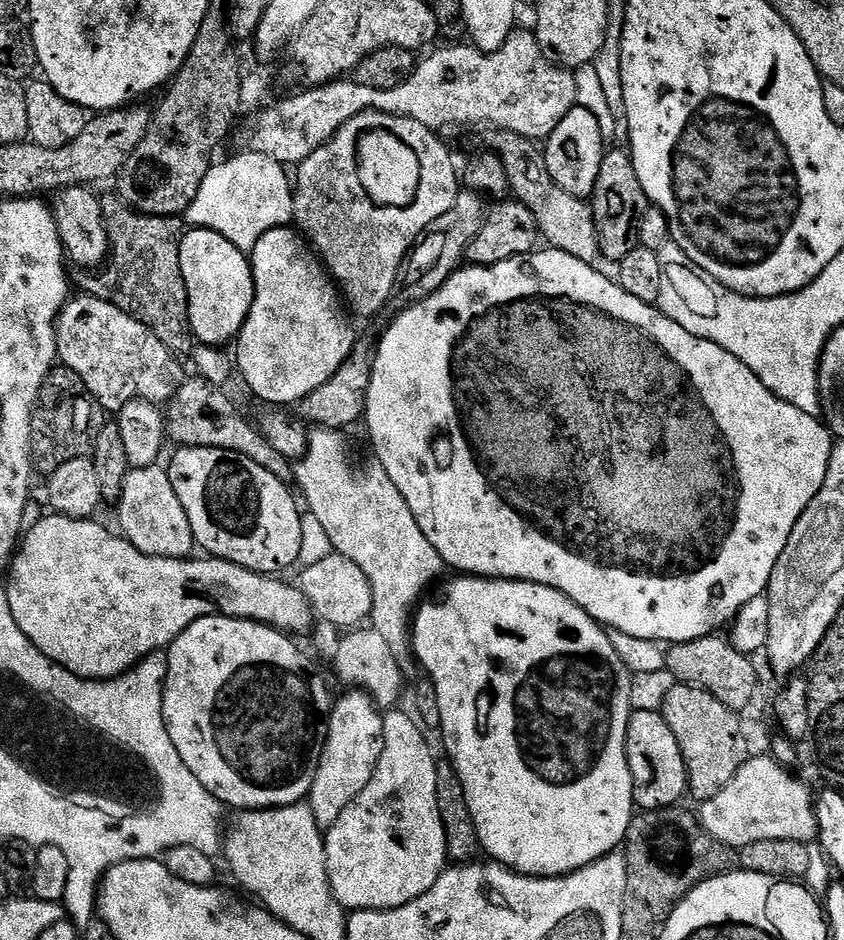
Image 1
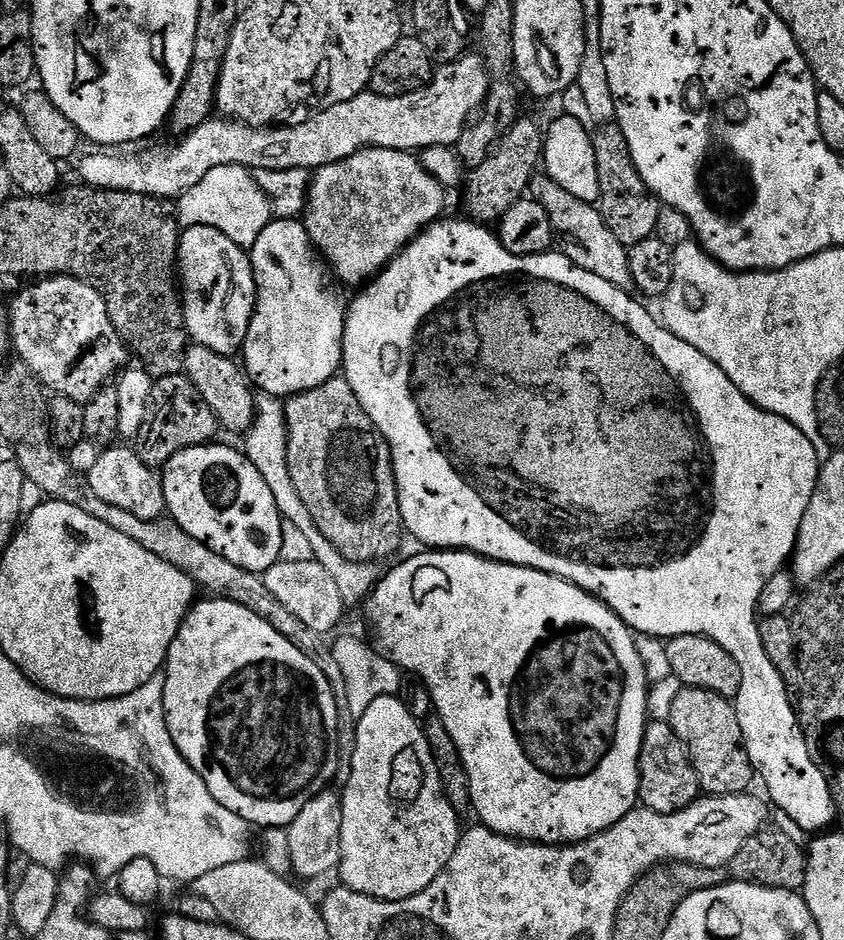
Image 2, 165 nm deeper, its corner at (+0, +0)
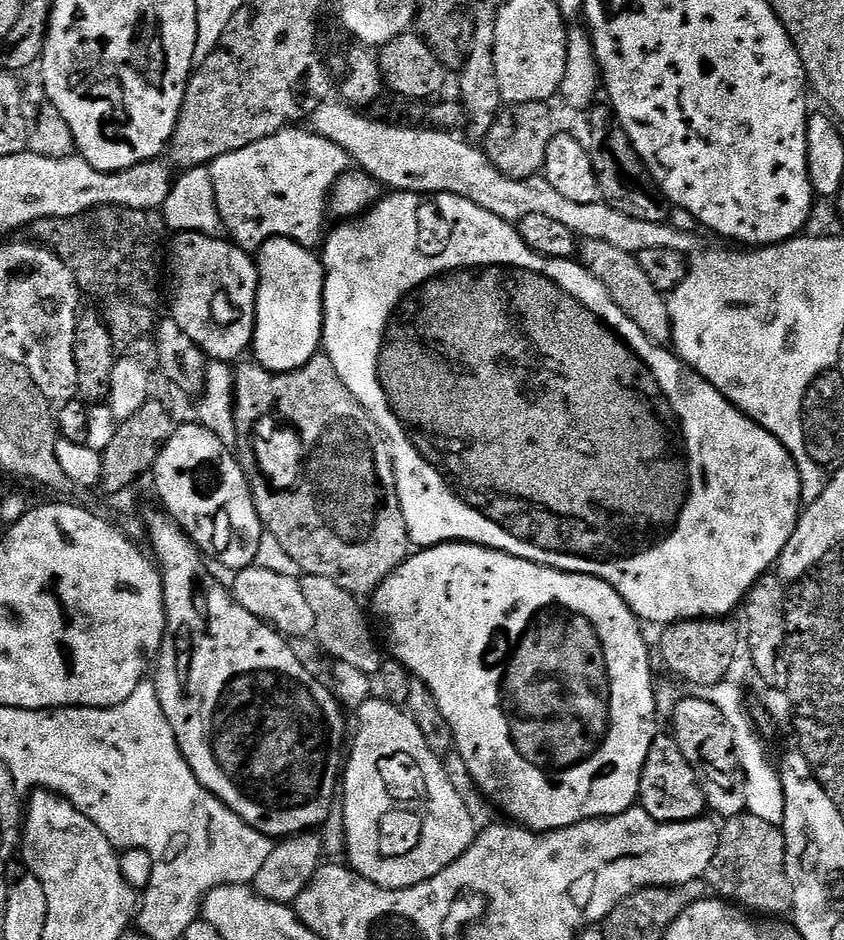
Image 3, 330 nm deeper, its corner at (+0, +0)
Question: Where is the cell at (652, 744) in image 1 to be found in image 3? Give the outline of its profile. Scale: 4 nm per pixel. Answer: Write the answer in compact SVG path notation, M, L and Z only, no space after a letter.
M668 734L657 735L656 741L650 746L650 754L646 754L646 762L640 775L639 807L664 824L699 820L706 812L700 781L701 777L682 754L675 739Z

